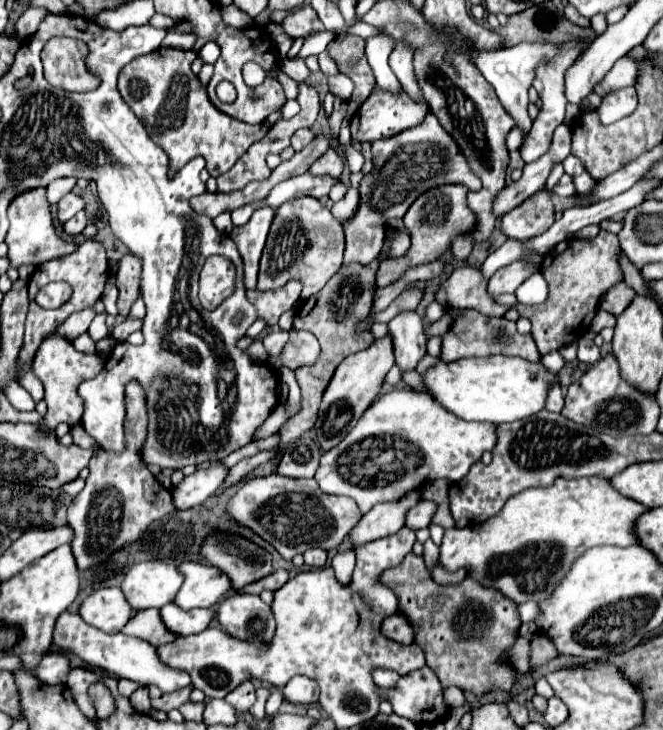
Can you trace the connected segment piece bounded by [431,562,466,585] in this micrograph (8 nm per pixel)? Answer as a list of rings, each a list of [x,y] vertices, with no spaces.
[[[439,562],[433,570],[434,571],[431,573],[432,579],[441,585],[457,584],[466,577],[466,573],[464,573],[464,571],[449,572],[444,569]]]

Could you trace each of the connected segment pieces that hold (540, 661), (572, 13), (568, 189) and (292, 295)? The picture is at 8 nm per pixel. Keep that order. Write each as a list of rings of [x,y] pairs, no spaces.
[[[538,633],[532,637],[532,645],[530,645],[530,665],[532,667],[540,667],[540,665],[546,665],[548,661],[552,661],[554,657],[558,657],[558,651],[556,647],[552,645],[552,641]]]
[[[570,3],[564,7],[564,17],[566,17],[570,23],[576,23],[576,25],[580,25],[580,27],[588,27],[588,25],[590,25],[590,19],[582,17]]]
[[[563,174],[557,185],[554,187],[553,193],[554,195],[560,195],[560,197],[572,197],[572,195],[576,193],[574,183],[572,183],[572,179],[568,177],[568,174]]]
[[[288,281],[282,289],[274,289],[270,293],[258,293],[254,289],[246,289],[250,303],[258,311],[258,319],[264,319],[266,325],[276,325],[278,317],[288,311],[300,297],[300,283]]]

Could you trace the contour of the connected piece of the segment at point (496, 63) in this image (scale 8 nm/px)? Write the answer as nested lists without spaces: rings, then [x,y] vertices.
[[[538,41],[538,43],[522,43],[514,47],[504,47],[500,51],[476,51],[474,63],[482,71],[482,75],[488,79],[488,83],[496,89],[496,95],[500,97],[502,105],[506,105],[506,111],[518,121],[518,127],[524,127],[524,131],[530,131],[532,119],[528,117],[526,111],[526,93],[534,81],[536,67],[542,63],[548,63],[552,57],[558,55],[562,43],[552,43],[552,41]]]

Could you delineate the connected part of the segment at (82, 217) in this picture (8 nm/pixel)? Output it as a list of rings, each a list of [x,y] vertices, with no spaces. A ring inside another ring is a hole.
[[[80,211],[80,213],[76,213],[70,221],[66,221],[66,223],[62,225],[62,229],[64,229],[66,235],[76,237],[76,235],[80,235],[80,233],[84,231],[86,223],[88,223],[88,219],[86,219],[86,211]]]

